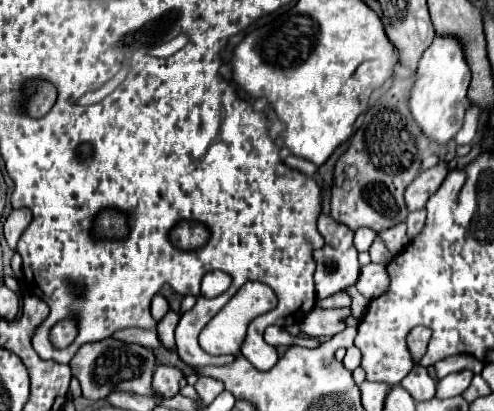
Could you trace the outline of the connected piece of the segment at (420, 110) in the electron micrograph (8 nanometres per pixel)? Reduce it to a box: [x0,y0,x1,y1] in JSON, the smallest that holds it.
[409,35,471,145]

